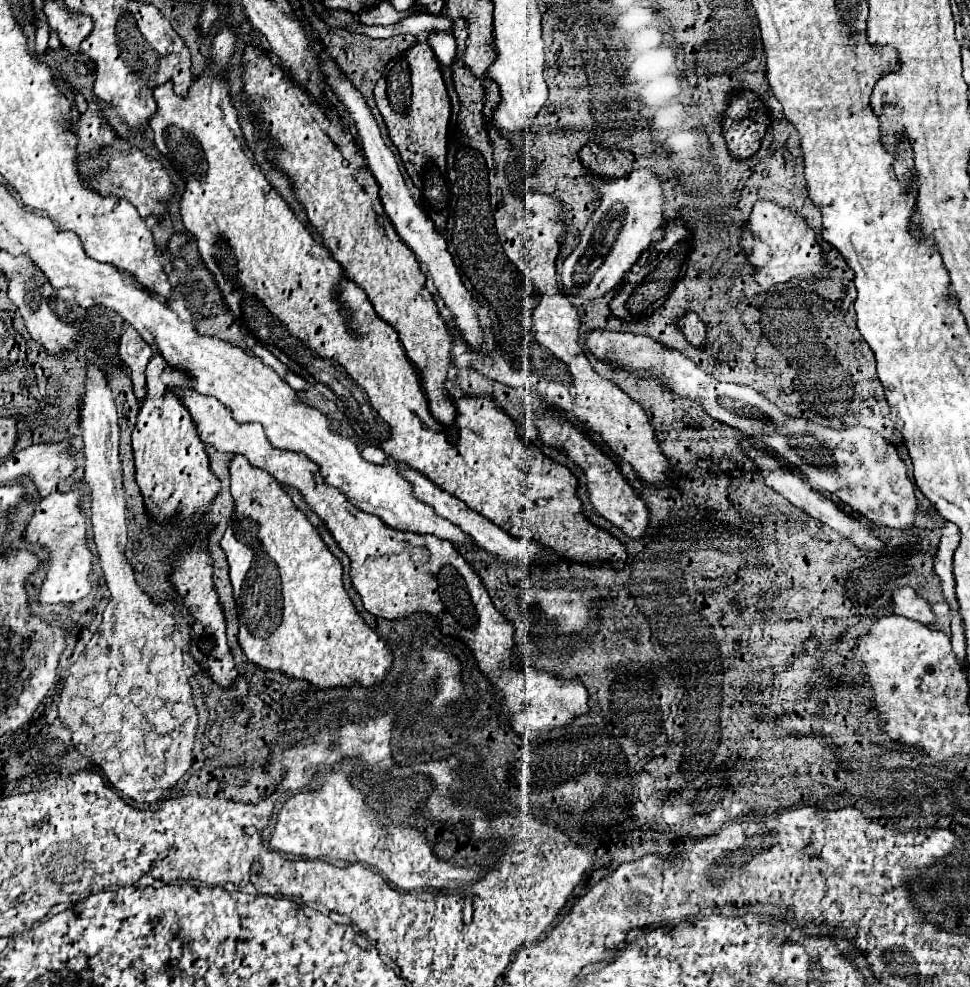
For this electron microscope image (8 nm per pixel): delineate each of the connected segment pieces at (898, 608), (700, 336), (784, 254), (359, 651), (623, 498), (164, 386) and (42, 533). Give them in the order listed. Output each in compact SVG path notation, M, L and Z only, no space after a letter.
M899 587L893 593L893 611L907 619L915 619L923 625L931 625L935 621L929 603L919 597L911 587Z
M687 313L679 321L679 327L685 333L689 343L693 343L693 345L703 345L705 343L705 325L701 323L701 319L695 313Z
M761 199L755 203L749 219L749 229L745 229L741 235L739 245L747 253L749 263L757 269L755 281L765 291L777 283L805 277L823 277L827 273L827 269L821 265L821 247L815 243L815 233L807 227L807 221L793 211L775 205L773 201Z
M235 455L229 463L229 473L231 495L235 497L235 523L227 527L221 539L221 549L229 561L229 575L239 613L239 645L247 659L265 669L279 669L289 677L307 679L321 689L337 685L349 687L353 683L369 687L381 681L391 667L391 651L355 611L343 587L341 561L329 551L319 531L293 505L291 497L275 477L249 465L243 455Z
M543 417L543 419L537 421L537 427L539 427L539 437L549 447L565 451L585 471L589 499L593 501L595 511L599 515L603 515L607 521L611 521L615 527L625 531L629 537L639 539L647 529L647 521L649 521L647 507L639 499L635 489L623 477L619 465L609 455L605 455L605 449L599 449L599 445L595 441L589 441L589 437L583 431L575 429L571 423L559 423L559 421L551 419L551 417Z
M153 351L145 369L145 379L147 395L133 429L137 483L145 499L145 507L151 515L157 515L159 521L171 517L199 517L207 503L211 503L219 493L221 481L209 467L205 445L199 441L199 433L195 433L195 421L191 421L187 409L183 409L179 395L171 393L171 389L179 389L179 385L191 385L191 377L187 377L187 373L179 373L179 369L171 369L171 365Z
M73 489L67 493L51 493L39 501L25 537L31 543L41 543L51 551L51 561L47 567L47 579L39 591L41 603L71 603L87 597L93 589L91 583L91 551L87 545L87 515L83 511L83 489Z

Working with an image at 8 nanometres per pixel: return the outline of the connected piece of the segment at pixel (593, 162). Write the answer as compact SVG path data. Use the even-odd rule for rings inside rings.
M589 143L581 149L583 163L597 175L605 175L611 179L627 177L633 169L633 153L629 151L609 151L595 143Z

